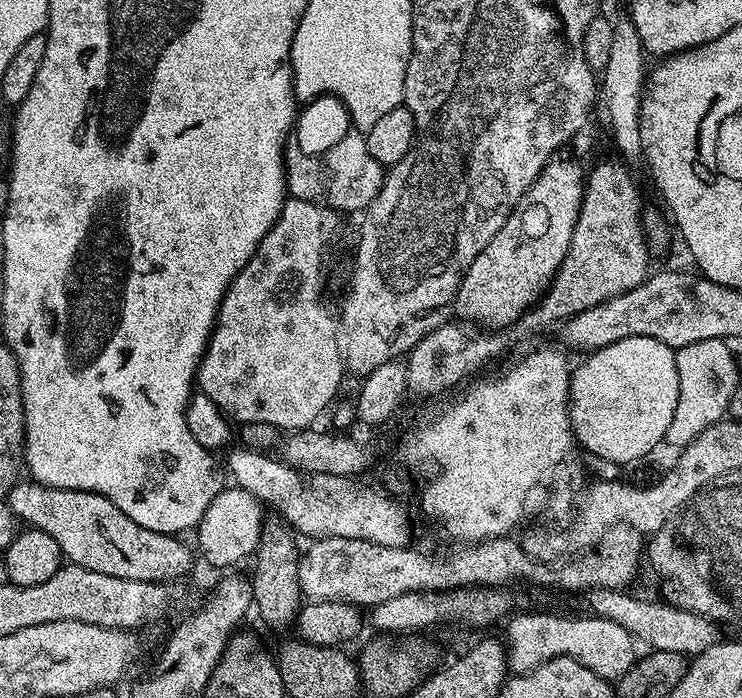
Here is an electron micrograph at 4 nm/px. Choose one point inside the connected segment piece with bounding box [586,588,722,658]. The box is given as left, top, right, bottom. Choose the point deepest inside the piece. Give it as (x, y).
(666, 628)

